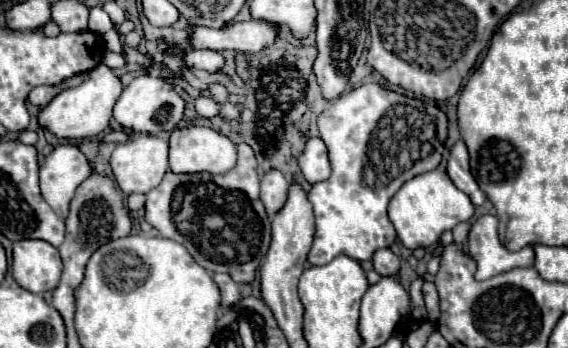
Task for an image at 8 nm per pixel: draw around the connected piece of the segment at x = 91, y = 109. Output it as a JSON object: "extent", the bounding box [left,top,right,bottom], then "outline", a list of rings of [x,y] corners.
{"extent":[38,63,122,141],"outline":[[[100,63],[94,67],[88,75],[88,79],[72,89],[62,91],[58,97],[54,97],[40,113],[38,113],[38,123],[40,127],[48,129],[52,135],[64,141],[74,141],[74,139],[92,139],[104,133],[110,127],[112,119],[112,107],[122,93],[120,79],[112,73],[110,67]]]}

